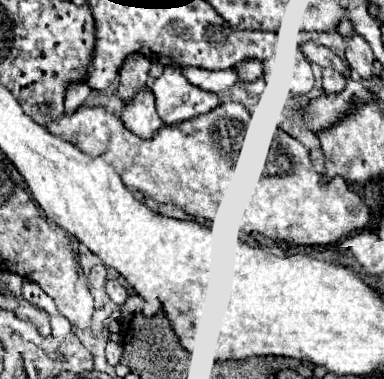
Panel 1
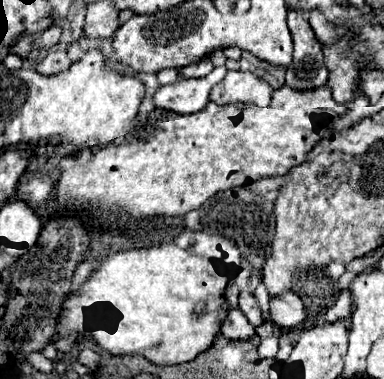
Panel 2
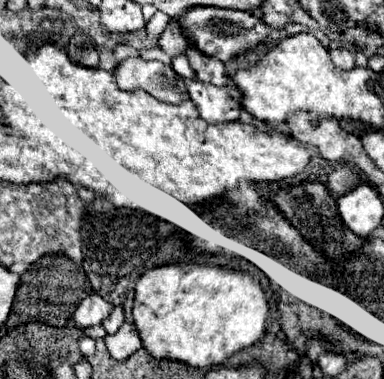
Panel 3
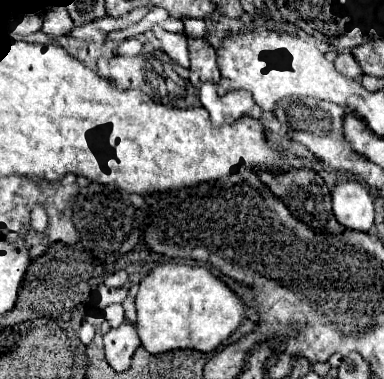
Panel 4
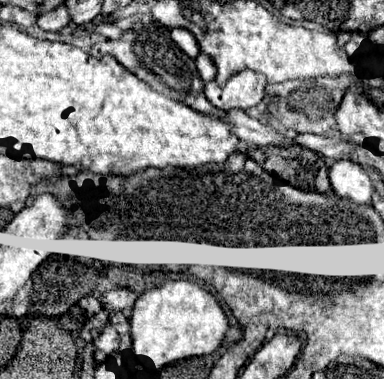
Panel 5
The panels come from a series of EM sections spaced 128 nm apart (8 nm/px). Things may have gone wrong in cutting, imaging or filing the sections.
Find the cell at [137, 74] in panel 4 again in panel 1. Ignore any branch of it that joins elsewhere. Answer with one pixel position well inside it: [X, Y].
[139, 116]

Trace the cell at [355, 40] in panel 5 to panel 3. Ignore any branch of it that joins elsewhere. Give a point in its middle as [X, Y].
[344, 58]

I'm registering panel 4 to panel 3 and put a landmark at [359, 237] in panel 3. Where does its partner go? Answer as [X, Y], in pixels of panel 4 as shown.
[354, 246]

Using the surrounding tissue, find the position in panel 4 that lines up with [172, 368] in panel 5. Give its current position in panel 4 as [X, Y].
[173, 356]

